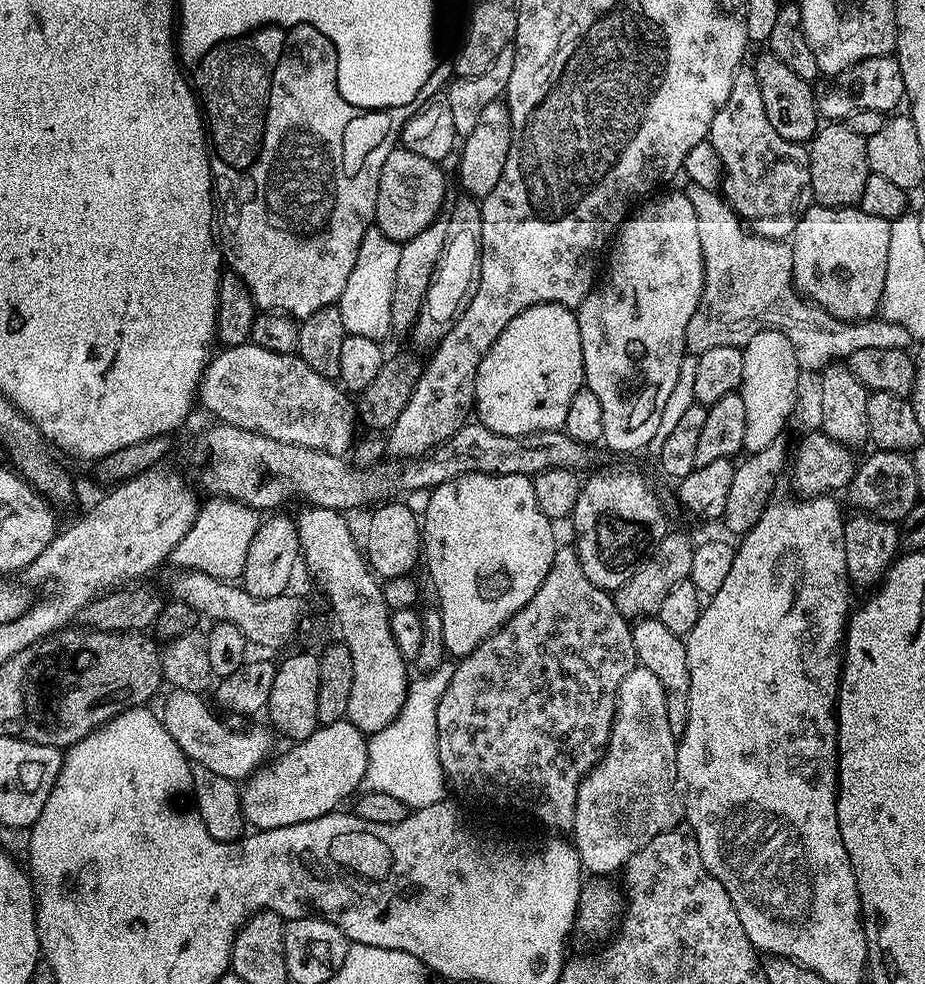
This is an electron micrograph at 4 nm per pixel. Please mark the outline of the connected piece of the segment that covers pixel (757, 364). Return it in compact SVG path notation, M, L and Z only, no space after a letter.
M773 328L754 334L743 345L744 365L742 366L742 382L739 394L742 402L746 402L746 442L744 452L751 454L758 450L766 450L770 442L781 439L785 435L784 426L788 415L796 408L796 395L800 392L800 376L802 369L794 354L794 346L784 332Z

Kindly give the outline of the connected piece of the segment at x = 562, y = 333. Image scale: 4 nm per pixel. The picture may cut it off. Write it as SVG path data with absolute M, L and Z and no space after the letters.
M535 304L498 334L494 346L482 358L476 375L474 412L479 423L498 434L530 434L531 432L555 432L563 429L566 410L574 394L584 383L584 359L582 358L582 334L578 330L575 311L561 304Z

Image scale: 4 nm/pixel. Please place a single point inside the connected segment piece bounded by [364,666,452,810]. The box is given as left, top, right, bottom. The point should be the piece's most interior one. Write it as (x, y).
(403, 760)

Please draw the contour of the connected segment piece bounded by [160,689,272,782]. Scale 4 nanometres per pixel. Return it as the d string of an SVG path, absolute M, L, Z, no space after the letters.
M173 689L169 693L160 709L160 717L167 733L174 738L178 748L191 763L207 766L216 774L238 782L248 779L271 757L272 738L267 727L254 726L244 732L234 730L216 716L218 714L210 704L206 704L206 698L201 693L180 689Z

